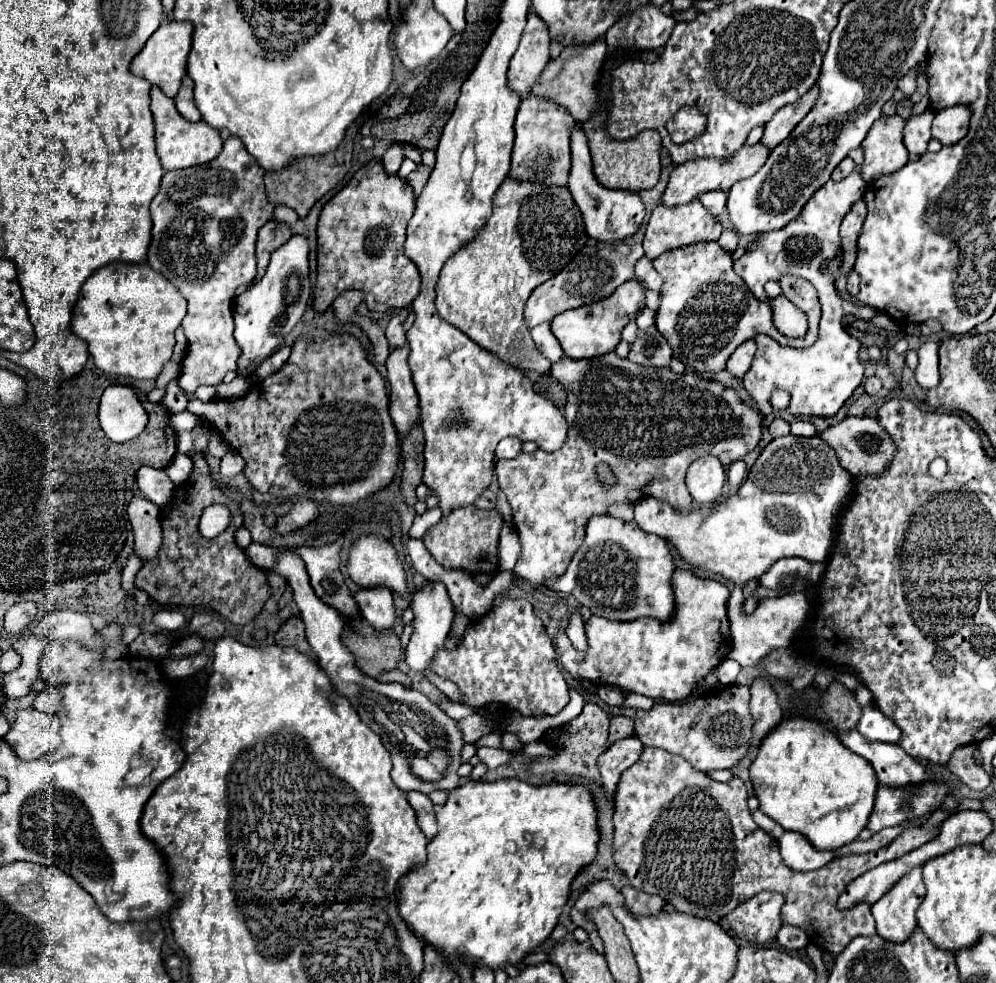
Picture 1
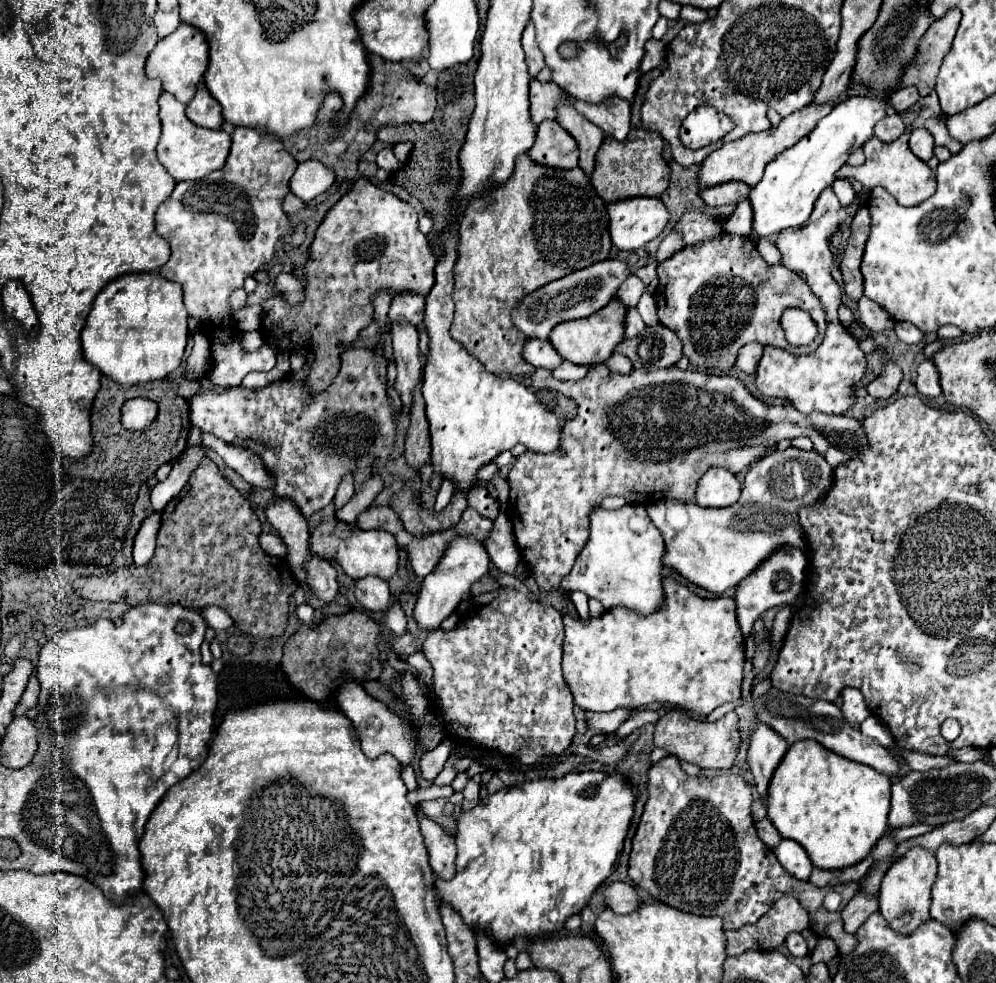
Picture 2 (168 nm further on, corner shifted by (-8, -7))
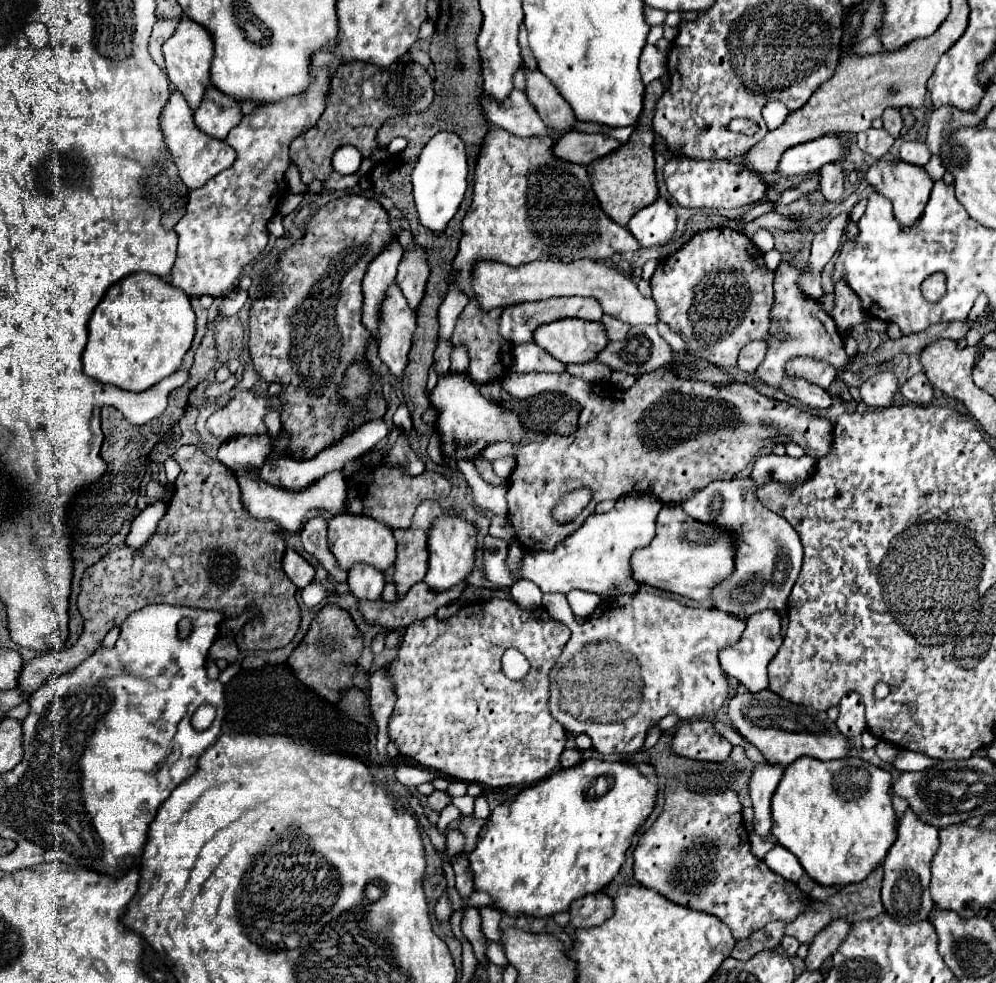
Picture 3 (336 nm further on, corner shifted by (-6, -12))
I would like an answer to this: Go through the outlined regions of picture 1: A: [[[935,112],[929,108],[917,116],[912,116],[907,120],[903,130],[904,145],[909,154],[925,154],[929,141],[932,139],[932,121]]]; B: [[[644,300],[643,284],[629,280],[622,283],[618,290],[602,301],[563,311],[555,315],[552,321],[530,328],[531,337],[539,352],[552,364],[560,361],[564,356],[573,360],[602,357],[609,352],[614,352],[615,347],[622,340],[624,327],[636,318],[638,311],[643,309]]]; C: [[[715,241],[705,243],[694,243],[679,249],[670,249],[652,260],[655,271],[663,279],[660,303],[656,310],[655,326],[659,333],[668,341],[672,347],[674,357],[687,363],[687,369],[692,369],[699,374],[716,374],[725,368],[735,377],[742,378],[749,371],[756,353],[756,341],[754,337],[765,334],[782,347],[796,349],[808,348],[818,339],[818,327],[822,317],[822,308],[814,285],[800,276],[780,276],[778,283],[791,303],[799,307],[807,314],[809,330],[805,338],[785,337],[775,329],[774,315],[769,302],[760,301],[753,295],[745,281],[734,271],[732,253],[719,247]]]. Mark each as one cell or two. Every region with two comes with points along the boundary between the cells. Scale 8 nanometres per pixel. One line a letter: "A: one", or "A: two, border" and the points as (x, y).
A: one
B: two, border (550, 322), (550, 331), (560, 344), (564, 355)
C: two, border (753, 338), (741, 342), (730, 353), (725, 364), (726, 367)

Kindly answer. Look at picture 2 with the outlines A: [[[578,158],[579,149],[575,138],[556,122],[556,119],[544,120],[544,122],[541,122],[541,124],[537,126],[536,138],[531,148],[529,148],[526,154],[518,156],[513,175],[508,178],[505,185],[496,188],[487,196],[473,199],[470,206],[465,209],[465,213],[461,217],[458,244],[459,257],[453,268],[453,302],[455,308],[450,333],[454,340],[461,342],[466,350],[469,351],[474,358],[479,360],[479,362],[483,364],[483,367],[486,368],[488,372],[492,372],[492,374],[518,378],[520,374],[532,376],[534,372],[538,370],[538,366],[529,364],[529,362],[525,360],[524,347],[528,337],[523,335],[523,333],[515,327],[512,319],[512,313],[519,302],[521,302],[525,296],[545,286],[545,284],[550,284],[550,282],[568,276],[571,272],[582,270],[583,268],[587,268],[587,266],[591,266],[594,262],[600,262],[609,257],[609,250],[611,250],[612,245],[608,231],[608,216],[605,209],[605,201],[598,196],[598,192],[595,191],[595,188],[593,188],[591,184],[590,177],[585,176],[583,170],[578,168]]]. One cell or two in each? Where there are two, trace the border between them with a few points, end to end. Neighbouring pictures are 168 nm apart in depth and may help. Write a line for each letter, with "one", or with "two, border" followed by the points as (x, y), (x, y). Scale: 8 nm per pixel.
A: two, border (527, 153), (536, 163), (547, 168), (554, 167), (569, 170), (577, 167)

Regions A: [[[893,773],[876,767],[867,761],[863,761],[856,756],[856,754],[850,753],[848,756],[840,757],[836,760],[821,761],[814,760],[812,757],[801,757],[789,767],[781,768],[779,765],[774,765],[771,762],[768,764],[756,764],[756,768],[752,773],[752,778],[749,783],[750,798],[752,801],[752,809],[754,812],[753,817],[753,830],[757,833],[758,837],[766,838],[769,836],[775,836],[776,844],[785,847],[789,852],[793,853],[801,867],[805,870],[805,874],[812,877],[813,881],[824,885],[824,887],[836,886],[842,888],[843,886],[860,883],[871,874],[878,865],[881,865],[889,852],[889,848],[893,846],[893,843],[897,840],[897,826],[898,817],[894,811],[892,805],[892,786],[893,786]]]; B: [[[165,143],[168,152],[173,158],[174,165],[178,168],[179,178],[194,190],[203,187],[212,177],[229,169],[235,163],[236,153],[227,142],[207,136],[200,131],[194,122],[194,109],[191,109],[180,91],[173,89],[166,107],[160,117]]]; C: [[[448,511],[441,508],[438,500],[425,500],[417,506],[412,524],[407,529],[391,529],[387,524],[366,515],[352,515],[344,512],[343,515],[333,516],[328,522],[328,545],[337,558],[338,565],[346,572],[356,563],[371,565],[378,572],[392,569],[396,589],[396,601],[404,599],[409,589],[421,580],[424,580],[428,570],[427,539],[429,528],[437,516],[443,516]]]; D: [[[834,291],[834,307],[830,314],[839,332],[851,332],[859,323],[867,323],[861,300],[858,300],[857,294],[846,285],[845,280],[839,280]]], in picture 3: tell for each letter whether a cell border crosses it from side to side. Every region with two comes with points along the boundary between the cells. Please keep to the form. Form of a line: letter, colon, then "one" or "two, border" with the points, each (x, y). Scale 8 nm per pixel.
A: two, border (784, 768), (770, 799), (770, 832), (772, 835)
B: one
C: two, border (394, 530), (395, 559), (392, 569)
D: one

